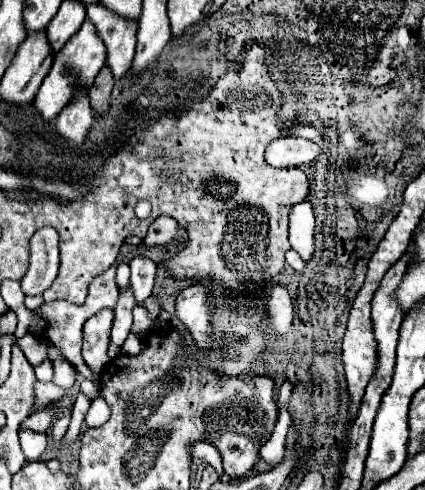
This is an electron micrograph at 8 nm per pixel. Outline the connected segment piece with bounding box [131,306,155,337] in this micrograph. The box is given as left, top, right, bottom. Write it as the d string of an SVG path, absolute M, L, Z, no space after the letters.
M136 306L133 309L133 325L131 332L140 337L141 334L146 330L150 325L153 325L155 321L149 318L147 310L142 306Z

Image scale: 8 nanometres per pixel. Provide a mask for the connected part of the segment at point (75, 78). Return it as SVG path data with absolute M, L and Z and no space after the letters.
M85 20L83 26L79 28L79 32L65 44L65 48L61 52L57 52L53 68L47 74L47 78L43 80L43 84L35 96L33 106L43 116L43 120L53 120L65 108L65 104L75 94L75 90L73 90L75 86L87 84L87 88L89 88L103 64L105 64L105 44L101 44L101 36L97 36L97 32L93 32L93 24L89 24L89 20Z

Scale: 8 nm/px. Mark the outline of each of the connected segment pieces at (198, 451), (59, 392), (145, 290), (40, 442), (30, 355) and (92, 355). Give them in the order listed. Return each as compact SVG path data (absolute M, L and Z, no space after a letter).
M197 442L197 444L193 444L193 446L191 446L191 456L197 458L197 460L207 462L207 464L213 466L219 474L223 474L221 454L219 454L219 450L217 450L213 444L209 444L209 442Z
M37 382L35 384L35 402L33 402L33 408L31 408L31 414L35 414L37 410L57 402L59 398L63 398L67 392L63 388L57 388L53 382Z
M135 256L131 262L131 286L135 290L135 298L145 300L149 292L153 290L155 284L155 274L157 274L157 264L145 256Z
M21 430L19 432L21 438L21 448L25 452L25 458L29 462L39 460L47 448L47 434L41 432L33 432L33 430Z
M31 334L23 336L17 340L17 346L23 350L31 366L37 366L47 358L47 344L43 340L37 340L37 336L31 336Z
M103 308L83 324L83 360L95 374L99 374L111 362L107 348L111 340L113 320L113 310Z

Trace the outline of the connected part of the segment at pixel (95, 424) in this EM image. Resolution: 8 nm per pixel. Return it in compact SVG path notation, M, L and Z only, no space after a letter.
M97 398L97 400L91 402L91 408L89 408L87 418L85 418L85 424L89 428L99 428L109 420L109 414L111 414L109 404L103 398Z

